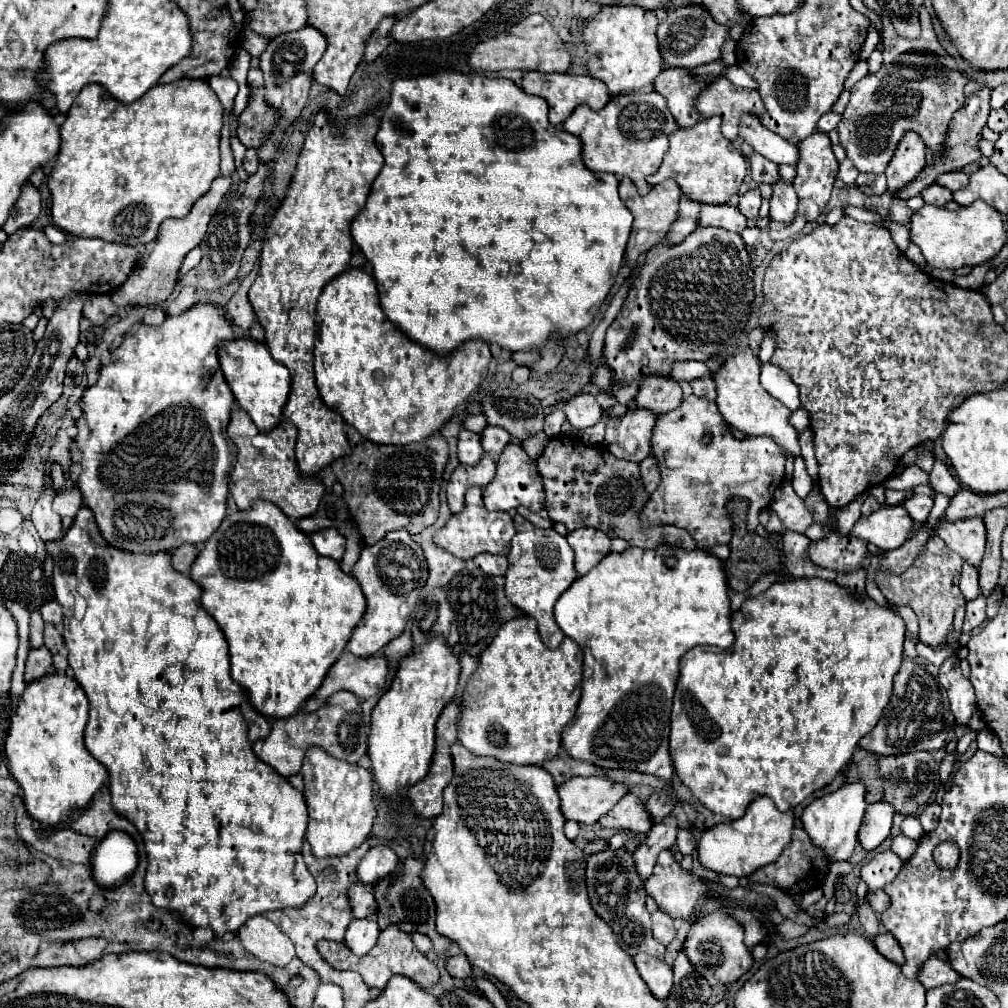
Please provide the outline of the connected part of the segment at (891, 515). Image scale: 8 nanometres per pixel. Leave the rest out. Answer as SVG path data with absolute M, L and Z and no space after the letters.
M885 505L869 517L861 517L851 531L879 549L897 549L907 541L913 525L915 523L903 505Z

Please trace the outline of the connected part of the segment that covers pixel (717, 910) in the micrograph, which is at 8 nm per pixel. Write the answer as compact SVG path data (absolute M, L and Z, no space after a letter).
M707 901L699 911L699 921L687 933L683 951L693 967L709 981L709 985L729 985L753 967L753 957L743 945L743 927L721 909L721 901Z

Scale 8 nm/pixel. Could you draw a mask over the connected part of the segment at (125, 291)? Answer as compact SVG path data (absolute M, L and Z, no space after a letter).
M237 173L233 177L217 177L209 189L209 193L205 193L201 199L197 199L197 203L193 205L191 213L183 219L167 219L161 223L159 227L159 235L145 245L145 251L141 255L141 261L137 265L137 269L127 277L127 281L109 293L109 299L117 305L117 307L127 307L127 305L153 305L153 303L163 303L169 299L175 283L177 283L177 275L179 275L179 267L185 259L185 255L197 247L201 243L201 239L207 233L207 225L211 215L215 213L219 201L225 197L225 193L229 191L229 187L233 183L239 183Z

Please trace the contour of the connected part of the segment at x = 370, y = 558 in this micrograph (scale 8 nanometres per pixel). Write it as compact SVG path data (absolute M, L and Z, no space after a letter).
M395 529L375 545L369 545L361 551L351 575L355 575L367 597L367 611L355 627L353 637L347 643L347 651L355 653L357 657L369 657L379 653L391 639L403 633L419 601L419 593L427 581L429 567L415 537L407 529Z

